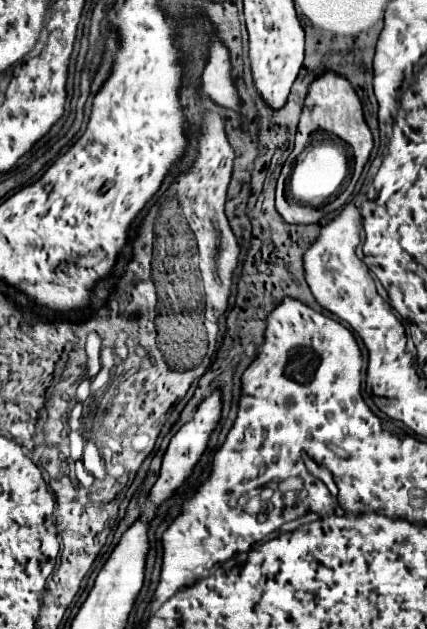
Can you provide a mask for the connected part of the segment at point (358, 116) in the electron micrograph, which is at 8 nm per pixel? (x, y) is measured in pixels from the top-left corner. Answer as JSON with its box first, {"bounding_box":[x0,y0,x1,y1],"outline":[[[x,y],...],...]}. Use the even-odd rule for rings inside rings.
{"bounding_box":[295,70,373,180],"outline":[[[327,70],[325,74],[321,74],[319,78],[315,78],[309,84],[303,114],[301,114],[301,120],[297,126],[297,136],[295,136],[297,152],[301,152],[301,148],[309,144],[309,136],[315,130],[327,130],[331,134],[337,134],[343,142],[347,142],[353,148],[353,178],[357,180],[365,162],[369,160],[369,154],[373,148],[373,138],[371,138],[369,126],[363,120],[363,108],[361,108],[361,100],[357,96],[357,92],[353,90],[353,86],[349,84],[349,80],[345,76],[331,72],[331,70]]]}

